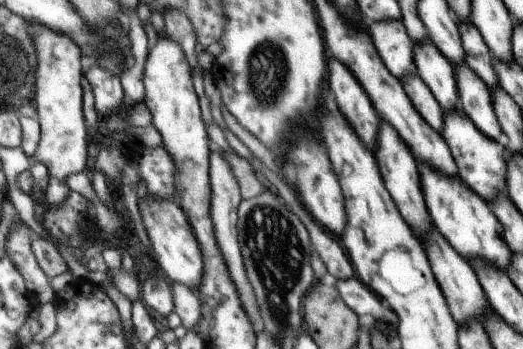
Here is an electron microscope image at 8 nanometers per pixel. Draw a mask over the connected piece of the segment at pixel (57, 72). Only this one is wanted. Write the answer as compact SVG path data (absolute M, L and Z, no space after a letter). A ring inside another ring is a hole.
M35 22L32 24L36 57L39 58L39 67L36 68L36 78L39 80L39 87L36 87L36 99L34 101L37 109L38 120L42 127L42 138L33 157L34 161L43 162L50 171L50 182L46 189L46 201L49 207L55 204L66 202L70 194L65 179L69 175L83 171L89 161L89 135L87 135L87 121L83 117L83 85L81 77L84 75L81 57L82 47L70 36L61 33L59 30L51 29L46 25Z

